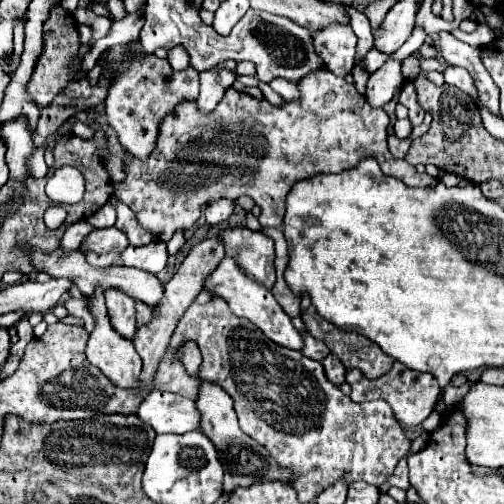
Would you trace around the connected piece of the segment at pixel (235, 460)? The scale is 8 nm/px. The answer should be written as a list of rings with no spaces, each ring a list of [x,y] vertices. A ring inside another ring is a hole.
[[[200,381],[198,397],[196,397],[196,409],[200,411],[200,431],[210,437],[210,441],[216,445],[218,453],[222,455],[220,461],[224,465],[224,491],[232,493],[236,487],[248,487],[254,481],[284,481],[288,483],[292,479],[290,471],[284,471],[276,465],[276,461],[268,455],[268,451],[252,441],[246,433],[242,433],[238,425],[238,417],[234,413],[234,401],[228,397],[228,393],[214,383]]]

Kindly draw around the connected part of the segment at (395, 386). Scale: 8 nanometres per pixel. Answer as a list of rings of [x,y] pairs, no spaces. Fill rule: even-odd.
[[[394,361],[394,367],[386,375],[382,375],[378,379],[368,381],[358,369],[352,369],[352,371],[346,373],[346,381],[352,387],[350,397],[356,403],[372,401],[372,399],[384,399],[394,409],[394,415],[402,425],[420,425],[434,411],[438,395],[440,395],[438,381],[434,379],[432,373],[418,373],[418,371],[398,363],[398,361]]]

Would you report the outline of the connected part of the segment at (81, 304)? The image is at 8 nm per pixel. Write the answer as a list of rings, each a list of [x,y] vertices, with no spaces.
[[[70,297],[64,305],[70,315],[81,318],[84,321],[85,329],[90,334],[94,329],[94,318],[92,315],[90,315],[89,311],[86,311],[87,302],[85,299],[76,299]]]

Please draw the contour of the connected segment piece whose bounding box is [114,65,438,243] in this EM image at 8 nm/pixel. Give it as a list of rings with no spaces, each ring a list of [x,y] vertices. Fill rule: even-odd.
[[[326,65],[322,69],[316,69],[316,73],[310,73],[310,77],[304,77],[298,83],[298,91],[298,101],[272,105],[266,99],[258,101],[256,97],[230,87],[226,89],[222,101],[216,105],[214,113],[204,115],[198,113],[196,101],[182,101],[182,105],[178,105],[174,113],[168,113],[162,119],[154,153],[150,153],[146,161],[138,161],[138,157],[126,153],[126,179],[114,183],[114,193],[134,211],[138,223],[148,233],[152,233],[154,239],[168,243],[176,231],[186,231],[198,221],[204,205],[220,197],[238,199],[240,195],[248,195],[262,209],[260,225],[280,227],[286,211],[284,199],[296,181],[312,177],[316,173],[340,173],[344,169],[356,167],[360,157],[366,153],[378,159],[384,175],[402,179],[410,187],[434,187],[438,183],[436,177],[418,173],[416,167],[412,167],[406,159],[392,157],[386,143],[386,129],[390,125],[390,117],[386,115],[386,111],[370,109],[356,87],[330,73]]]

